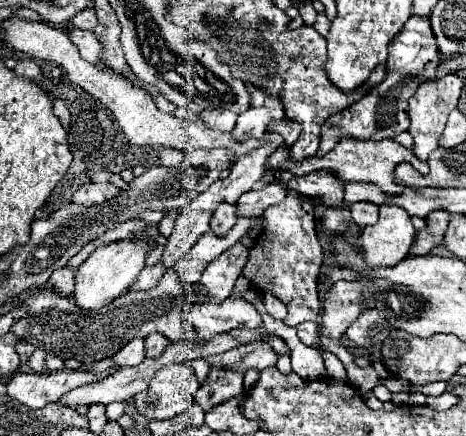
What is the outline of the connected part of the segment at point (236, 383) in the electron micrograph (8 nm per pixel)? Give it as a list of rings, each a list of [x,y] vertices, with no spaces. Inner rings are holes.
[[[212,367],[210,373],[206,375],[206,381],[200,385],[196,393],[196,403],[208,411],[214,405],[226,401],[228,397],[236,397],[244,391],[242,385],[242,375],[234,369],[220,369]]]

